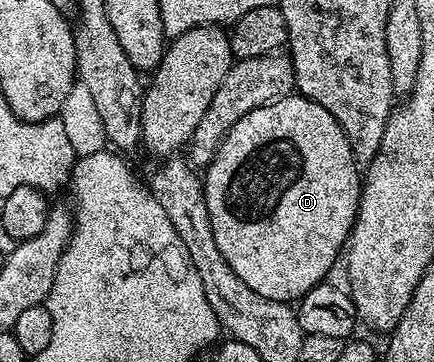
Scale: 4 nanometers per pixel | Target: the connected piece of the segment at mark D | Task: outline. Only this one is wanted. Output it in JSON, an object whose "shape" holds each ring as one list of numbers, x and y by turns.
{"shape":[[297,92,290,94,287,98,264,104,260,108,248,112,248,116,236,120,236,124,232,124,232,128,224,136,216,156,210,161,210,165,205,167,204,189,208,216,212,224,212,236,216,236,216,248,220,248,224,260,228,260,228,264,232,264,232,272,236,272,236,276,240,276,240,280,244,280,244,284,248,284,248,288,252,288,252,292,260,292,260,296,264,296,268,300,297,303,313,286,319,285,325,279,322,277,333,268,337,258,339,261,340,255,347,245,350,230,354,226,354,218,358,214,358,201,362,198,362,179,360,167,355,162,352,148,348,144,348,136,344,136,340,124,336,124,332,112,328,112,328,108,320,108,320,104,302,97]]}

